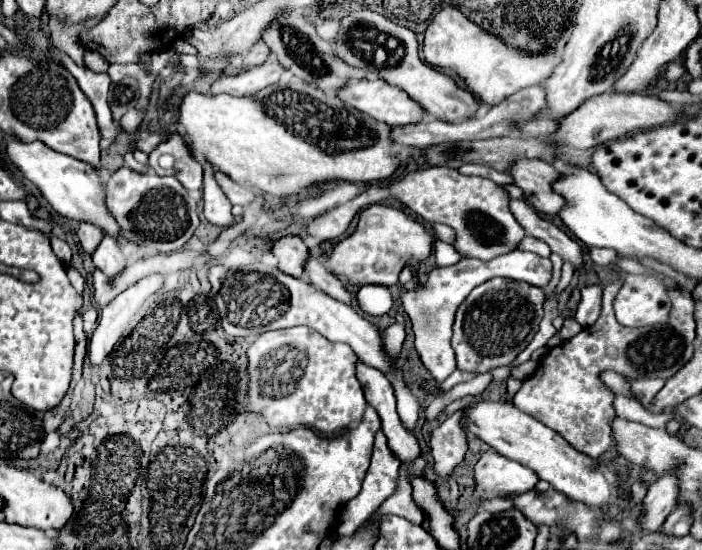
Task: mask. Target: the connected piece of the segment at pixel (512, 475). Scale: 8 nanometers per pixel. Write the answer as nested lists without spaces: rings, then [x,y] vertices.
[[[489,449],[475,465],[475,481],[475,495],[485,501],[507,493],[525,493],[539,483],[539,475],[527,465]]]

